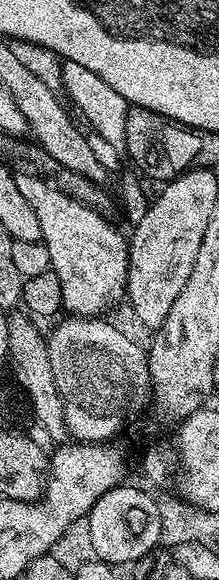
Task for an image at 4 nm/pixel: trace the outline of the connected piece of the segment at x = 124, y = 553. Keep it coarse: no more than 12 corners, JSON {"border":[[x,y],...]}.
{"border":[[114,486],[85,519],[94,557],[130,564],[160,545],[154,497]]}

